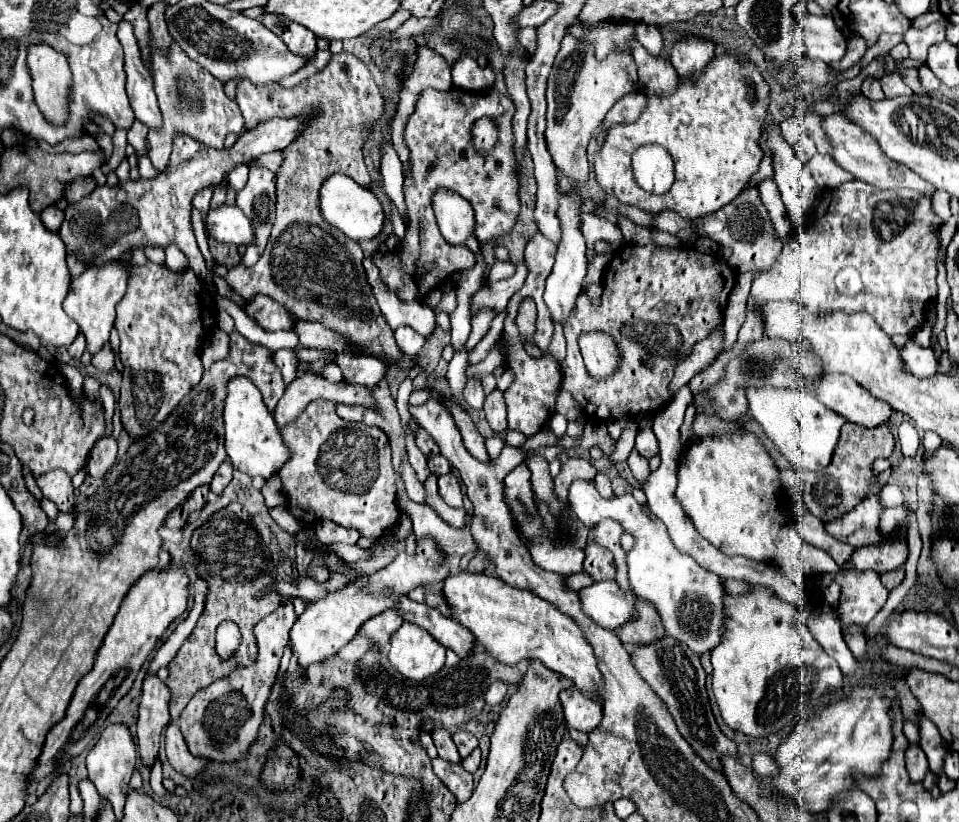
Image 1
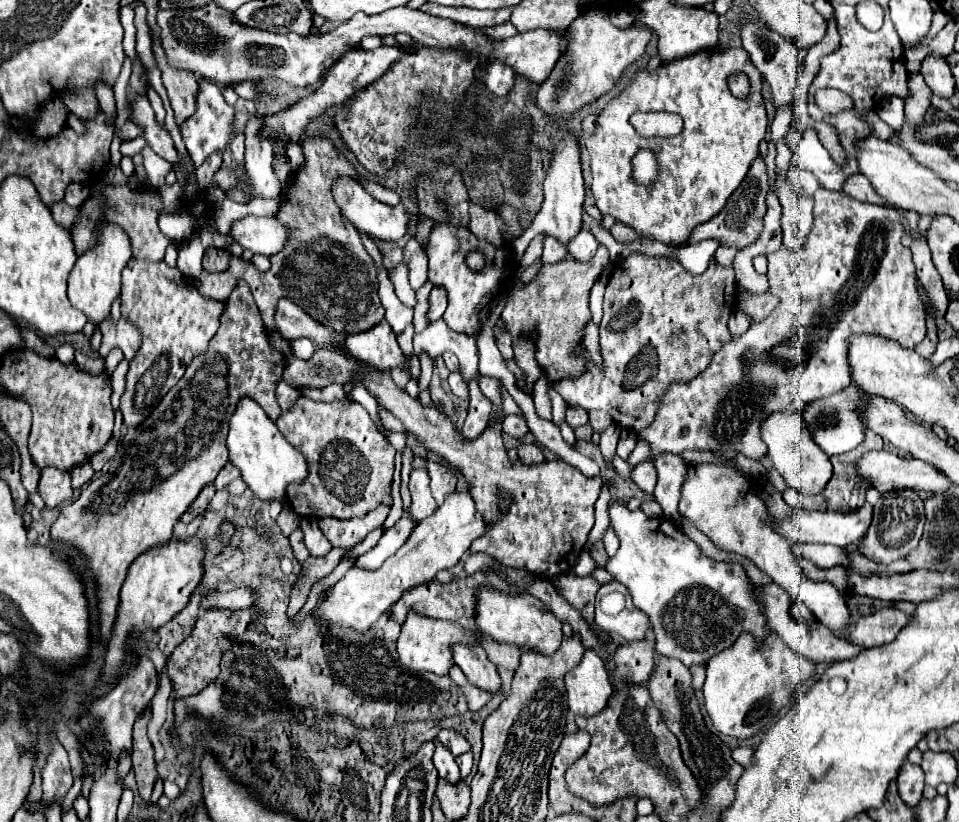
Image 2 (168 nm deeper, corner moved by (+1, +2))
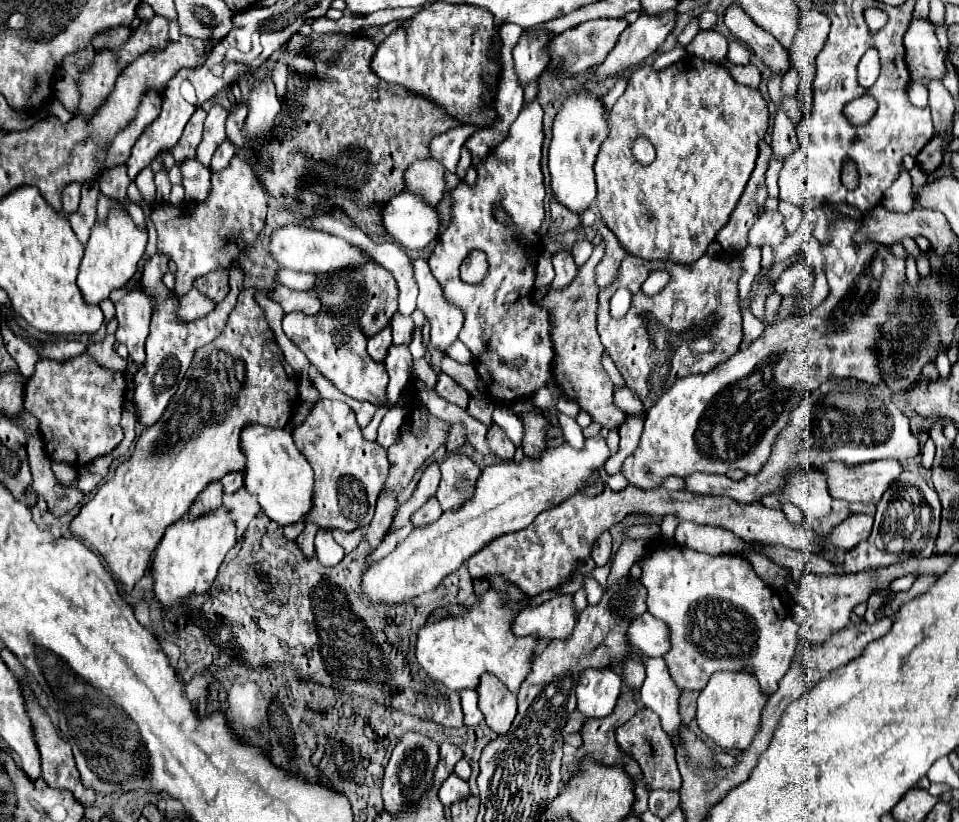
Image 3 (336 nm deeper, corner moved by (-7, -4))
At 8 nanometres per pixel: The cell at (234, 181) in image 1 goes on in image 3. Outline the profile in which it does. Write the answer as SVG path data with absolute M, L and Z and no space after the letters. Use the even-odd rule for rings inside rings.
M238 104L236 110L228 116L228 122L226 122L226 134L228 134L228 140L234 144L236 150L242 150L244 148L244 120L246 120L246 104Z

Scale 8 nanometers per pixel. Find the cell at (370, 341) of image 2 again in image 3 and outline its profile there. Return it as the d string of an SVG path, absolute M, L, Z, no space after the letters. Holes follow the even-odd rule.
M386 326L382 332L374 334L368 340L368 354L376 360L376 362L384 362L388 356L388 348L392 346L392 330L390 326Z

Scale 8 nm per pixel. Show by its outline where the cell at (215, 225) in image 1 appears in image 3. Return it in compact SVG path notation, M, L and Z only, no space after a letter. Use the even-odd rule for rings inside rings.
M286 224L282 228L276 228L270 234L270 244L268 244L268 254L288 270L298 270L298 272L312 272L312 274L326 274L334 272L340 268L354 268L370 260L368 254L364 254L360 248L348 244L346 240L318 232L318 230L308 230L298 224Z

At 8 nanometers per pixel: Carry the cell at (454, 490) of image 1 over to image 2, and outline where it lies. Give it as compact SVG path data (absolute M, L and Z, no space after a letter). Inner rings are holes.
M428 462L426 468L428 468L428 476L432 480L430 482L432 496L434 496L436 504L442 504L444 498L448 496L448 492L454 492L458 478L456 478L456 474L448 466L444 466L440 462Z

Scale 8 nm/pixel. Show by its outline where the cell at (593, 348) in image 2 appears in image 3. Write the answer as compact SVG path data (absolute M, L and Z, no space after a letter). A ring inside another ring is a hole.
M614 386L614 402L626 414L640 414L642 402L628 386Z

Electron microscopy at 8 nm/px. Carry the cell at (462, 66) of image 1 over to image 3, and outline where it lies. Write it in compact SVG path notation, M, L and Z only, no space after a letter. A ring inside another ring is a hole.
M522 34L516 48L512 50L514 56L514 70L518 76L520 86L524 88L528 82L536 80L542 70L548 64L548 56L546 56L546 46L550 42L552 34L538 34L536 38Z

